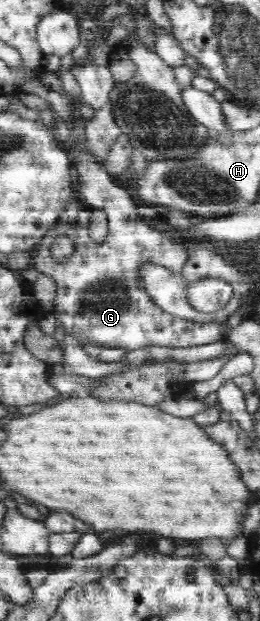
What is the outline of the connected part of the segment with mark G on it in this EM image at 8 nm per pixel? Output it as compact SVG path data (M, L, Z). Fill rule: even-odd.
M75 114L70 124L73 131L73 135L70 135L69 140L71 143L70 149L75 151L71 159L73 159L72 162L75 162L75 167L73 168L77 171L77 180L74 182L76 192L87 207L105 211L108 235L106 235L106 239L102 243L96 243L90 237L90 229L88 227L81 227L78 223L67 225L63 221L46 231L42 236L41 242L32 251L31 267L42 275L51 277L56 282L56 297L53 301L53 309L50 312L60 321L65 335L77 337L82 346L84 343L93 343L102 347L121 347L127 351L150 347L150 345L194 347L194 345L220 342L222 335L224 335L224 324L218 322L196 323L178 318L176 315L167 314L158 304L154 303L154 300L150 299L150 295L146 293L146 288L142 286L140 267L144 263L155 263L170 269L174 273L180 273L184 269L186 261L188 261L184 243L170 239L168 234L152 228L148 220L144 220L138 215L138 209L136 209L134 201L130 199L126 188L115 185L104 166L91 153L85 151L85 120L79 114ZM58 236L72 238L74 246L76 246L74 255L70 259L64 259L62 263L54 261L50 257L50 246L55 243Z

